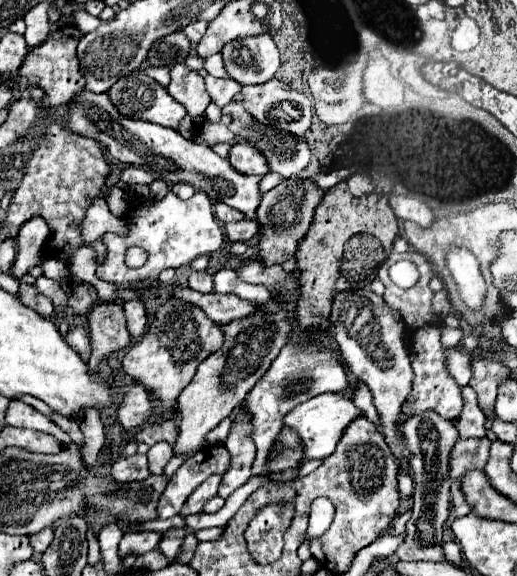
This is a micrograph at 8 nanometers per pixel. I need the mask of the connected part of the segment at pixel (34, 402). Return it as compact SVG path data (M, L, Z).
M23 394L23 396L17 396L17 400L21 400L21 402L25 402L25 404L29 404L29 406L33 406L35 410L39 410L41 414L45 414L45 416L49 416L49 414L57 414L55 410L51 410L45 402L41 402L39 398L33 398L33 396L29 396L29 394Z

